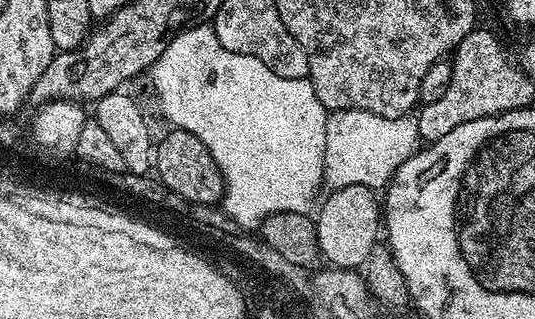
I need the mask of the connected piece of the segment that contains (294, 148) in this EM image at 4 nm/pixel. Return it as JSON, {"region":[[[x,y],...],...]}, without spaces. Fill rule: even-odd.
{"region":[[[200,25],[197,27],[189,27],[174,35],[167,42],[167,47],[161,53],[161,57],[157,57],[157,61],[149,68],[149,76],[151,75],[151,87],[155,90],[155,99],[159,102],[159,111],[165,118],[171,122],[172,128],[180,131],[188,131],[193,133],[201,141],[201,145],[205,145],[205,149],[209,149],[209,153],[213,157],[213,161],[219,167],[219,172],[223,178],[223,194],[221,196],[221,208],[224,213],[236,222],[239,229],[251,227],[258,228],[266,215],[273,213],[281,213],[282,211],[302,211],[308,210],[307,206],[315,199],[319,187],[323,183],[323,162],[325,161],[325,125],[327,124],[327,116],[329,114],[327,108],[321,105],[321,101],[317,97],[317,93],[313,89],[310,78],[290,79],[289,77],[277,77],[277,73],[273,73],[273,69],[269,69],[269,65],[265,65],[265,61],[261,61],[252,55],[245,53],[233,53],[229,49],[225,49],[221,45],[221,41],[217,41],[217,33],[214,26]]]}

